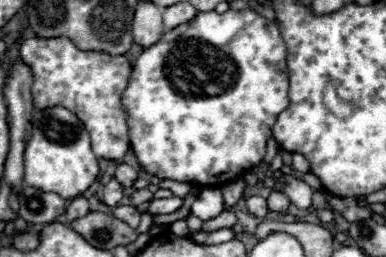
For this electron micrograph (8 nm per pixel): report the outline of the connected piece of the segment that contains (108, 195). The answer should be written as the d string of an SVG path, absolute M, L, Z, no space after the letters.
M111 178L107 182L107 186L103 188L103 202L107 206L117 206L119 200L121 200L121 196L123 196L123 186L115 178Z

